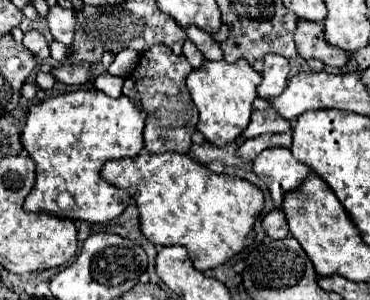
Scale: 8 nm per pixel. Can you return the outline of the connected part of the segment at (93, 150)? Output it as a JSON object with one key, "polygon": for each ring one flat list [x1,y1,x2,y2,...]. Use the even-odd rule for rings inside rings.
{"polygon":[[78,89,32,105,26,117,24,131,20,135,20,143,28,151,30,159,36,163,36,185,30,191,30,197,26,197,24,209,28,213,45,213,65,219,80,219,88,223,106,223,118,217,130,203,130,195,106,183,100,177,100,169,110,159,134,157,144,149,144,119,146,111,128,97,120,95,114,99,98,89]]}

